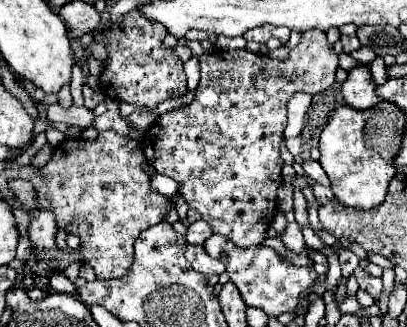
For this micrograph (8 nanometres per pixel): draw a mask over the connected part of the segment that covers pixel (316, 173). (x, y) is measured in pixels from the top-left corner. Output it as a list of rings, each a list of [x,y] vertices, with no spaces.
[[[307,159],[307,161],[303,161],[303,169],[305,169],[305,173],[307,173],[311,179],[315,179],[317,183],[321,183],[321,185],[325,185],[325,187],[331,187],[331,183],[329,183],[329,177],[325,175],[323,167],[321,167],[317,161],[313,161],[313,159]]]

